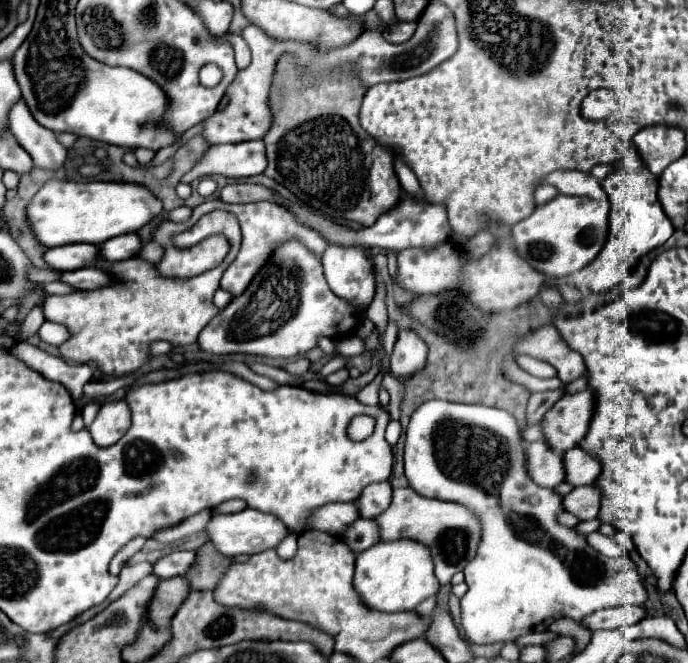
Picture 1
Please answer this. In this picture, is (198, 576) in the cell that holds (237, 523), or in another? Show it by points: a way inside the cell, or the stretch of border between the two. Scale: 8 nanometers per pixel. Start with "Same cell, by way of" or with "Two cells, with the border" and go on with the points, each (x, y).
Two cells, with the border (209, 542), (213, 544), (213, 547), (219, 553), (221, 553), (221, 555), (226, 555), (227, 557), (232, 558)

